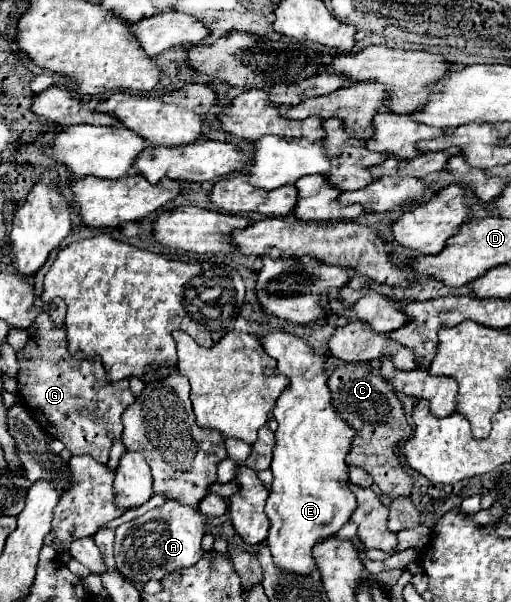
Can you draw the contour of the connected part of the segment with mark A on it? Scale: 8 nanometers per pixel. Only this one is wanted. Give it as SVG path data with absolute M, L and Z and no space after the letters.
M166 502L144 516L138 516L126 524L116 528L114 540L114 556L118 564L118 572L124 578L148 582L150 578L162 580L168 572L176 568L186 568L196 564L202 558L200 540L204 536L204 514L200 514L192 506L184 506L180 502Z

